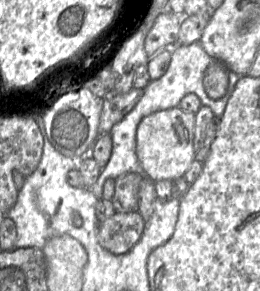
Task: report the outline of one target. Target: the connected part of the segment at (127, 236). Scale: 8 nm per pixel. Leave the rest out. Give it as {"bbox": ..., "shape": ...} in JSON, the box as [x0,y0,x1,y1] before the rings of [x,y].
{"bbox":[99,211,145,255],"shape":[[[138,211],[115,213],[99,225],[100,245],[114,255],[128,253],[141,239],[145,221]]]}

